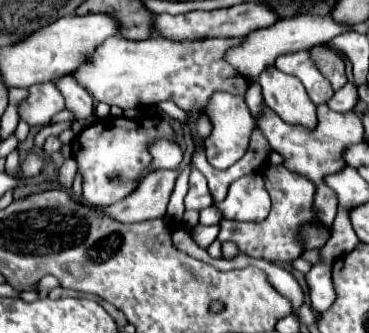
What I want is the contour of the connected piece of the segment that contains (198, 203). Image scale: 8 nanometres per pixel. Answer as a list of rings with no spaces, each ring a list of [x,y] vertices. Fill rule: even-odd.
[[[194,166],[190,170],[190,188],[188,188],[188,194],[184,198],[184,204],[186,204],[186,210],[202,210],[202,208],[212,206],[212,196],[208,192],[206,178]]]

